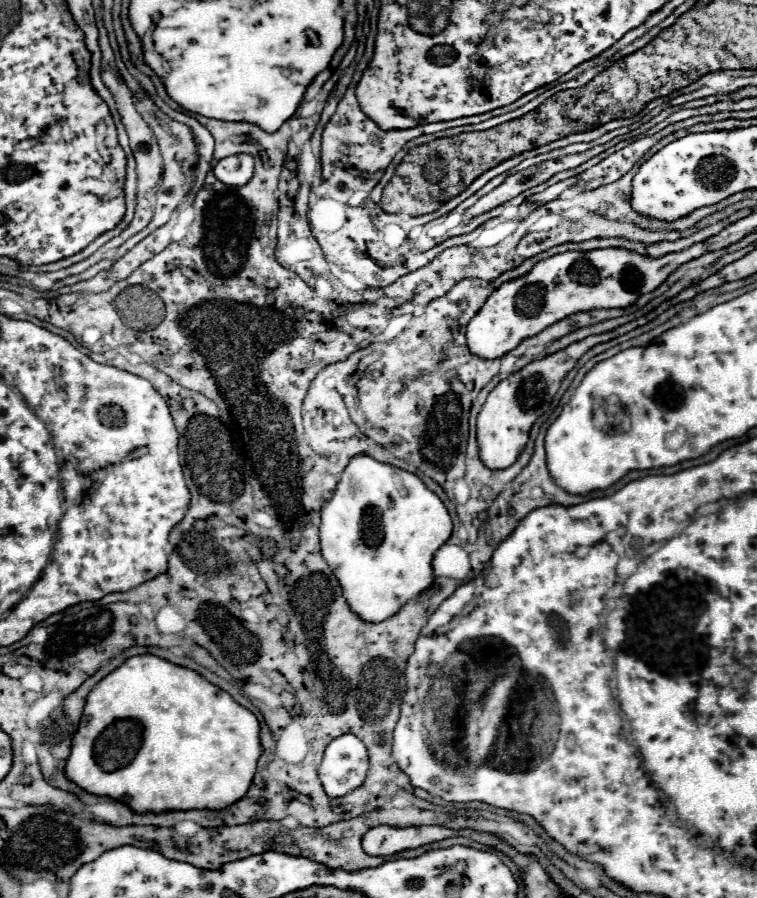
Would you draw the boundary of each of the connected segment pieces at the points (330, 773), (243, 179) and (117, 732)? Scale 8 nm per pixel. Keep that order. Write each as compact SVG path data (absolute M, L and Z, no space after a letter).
M354 734L332 740L318 768L324 792L332 798L344 796L361 786L369 768L366 747Z
M246 153L235 154L220 160L214 168L214 176L234 188L248 184L254 174L254 158Z
M150 654L134 656L134 658L128 658L122 666L118 666L114 672L110 672L106 678L102 678L88 694L88 700L86 700L86 706L84 706L84 712L80 718L80 726L72 740L72 752L66 760L64 774L68 776L68 780L78 784L82 790L86 790L94 796L110 796L114 800L120 800L120 802L128 804L130 810L136 814L146 814L146 812L156 814L156 812L170 812L170 810L220 810L220 808L226 808L228 804L234 804L236 800L244 798L244 794L248 792L248 788L252 784L252 778L256 772L256 762L260 758L258 730L260 730L260 724L250 710L246 710L238 702L234 702L232 696L226 694L224 690L206 682L198 672L170 664L170 662L150 656Z

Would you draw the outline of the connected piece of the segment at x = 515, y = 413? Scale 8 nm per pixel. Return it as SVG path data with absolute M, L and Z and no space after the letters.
M640 320L628 322L624 326L618 326L612 332L606 334L598 334L598 336L588 336L580 342L570 344L568 348L546 356L542 360L534 360L528 366L524 366L522 370L518 370L516 374L510 374L506 380L502 380L486 398L480 414L478 414L478 430L476 430L476 438L478 438L478 452L480 452L480 460L484 462L486 468L496 468L496 470L504 470L510 468L518 458L520 452L526 448L532 424L550 408L554 394L558 392L564 376L576 366L578 358L582 358L584 352L588 352L592 346L608 342L616 336L622 336L634 328L640 326Z

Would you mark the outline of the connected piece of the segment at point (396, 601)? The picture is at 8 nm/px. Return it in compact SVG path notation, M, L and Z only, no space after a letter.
M358 454L350 460L334 496L322 506L322 556L338 578L352 612L368 622L382 622L388 616L394 616L408 600L418 598L432 586L432 558L436 550L448 542L450 534L452 518L446 506L416 474L376 462L366 454Z

